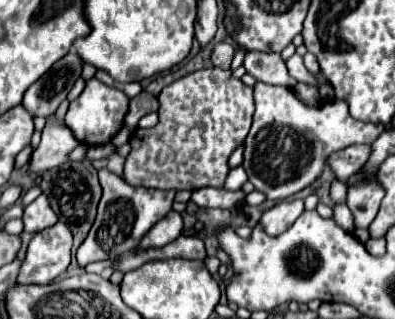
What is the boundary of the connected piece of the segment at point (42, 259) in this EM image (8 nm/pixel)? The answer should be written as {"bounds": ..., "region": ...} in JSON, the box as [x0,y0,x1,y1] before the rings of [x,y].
{"bounds":[18,223,72,285],"region":[[[56,223],[38,231],[26,251],[24,265],[18,275],[20,285],[46,285],[62,275],[70,265],[72,233],[68,225]]]}

